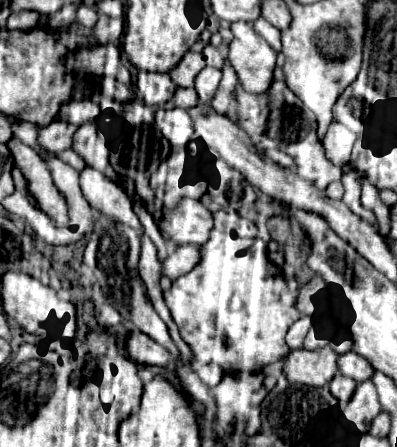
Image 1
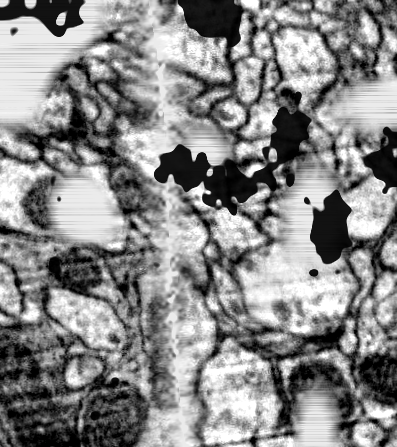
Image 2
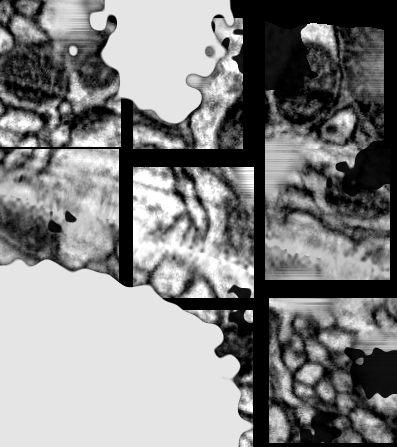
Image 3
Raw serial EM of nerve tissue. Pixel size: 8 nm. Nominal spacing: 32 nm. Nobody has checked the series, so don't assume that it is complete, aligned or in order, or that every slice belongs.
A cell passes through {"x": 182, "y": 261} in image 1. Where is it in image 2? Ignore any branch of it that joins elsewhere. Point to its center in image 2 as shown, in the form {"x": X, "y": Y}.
{"x": 277, "y": 228}

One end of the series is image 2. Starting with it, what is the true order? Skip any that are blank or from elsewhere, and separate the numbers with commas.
2, 3, 1

